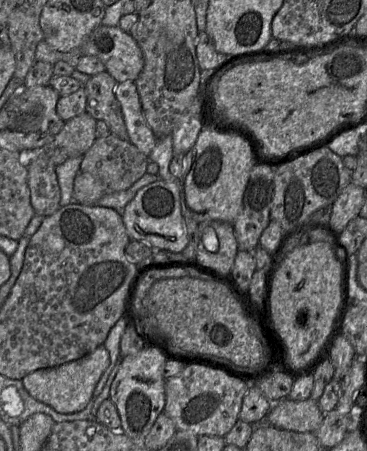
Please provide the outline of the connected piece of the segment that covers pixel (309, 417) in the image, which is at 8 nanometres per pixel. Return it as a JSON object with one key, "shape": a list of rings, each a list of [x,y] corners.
{"shape":[[[284,398],[272,403],[266,416],[267,423],[278,429],[314,433],[322,424],[324,413],[318,402],[308,398],[293,401]]]}

